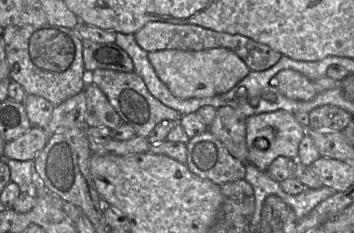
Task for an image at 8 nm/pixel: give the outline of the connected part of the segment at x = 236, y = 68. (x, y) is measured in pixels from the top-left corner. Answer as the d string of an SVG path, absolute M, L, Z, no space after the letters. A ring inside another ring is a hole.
M224 47L198 51L159 50L149 52L148 57L158 77L175 96L181 99L205 98L224 94L252 71L235 51Z

